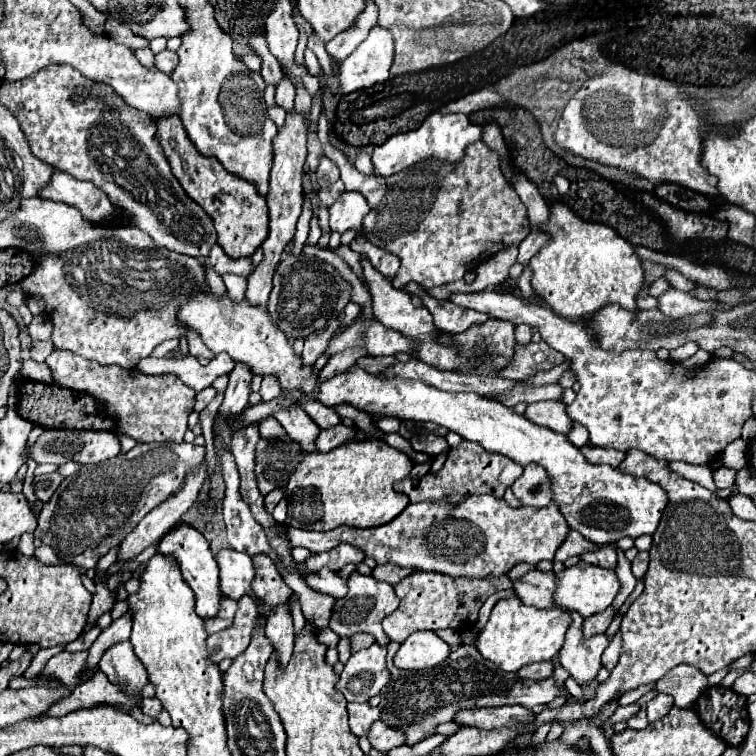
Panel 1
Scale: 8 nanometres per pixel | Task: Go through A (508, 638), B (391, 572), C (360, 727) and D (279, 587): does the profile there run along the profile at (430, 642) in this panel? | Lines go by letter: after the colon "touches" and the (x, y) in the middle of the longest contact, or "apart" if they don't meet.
A: apart
B: apart
C: apart
D: apart

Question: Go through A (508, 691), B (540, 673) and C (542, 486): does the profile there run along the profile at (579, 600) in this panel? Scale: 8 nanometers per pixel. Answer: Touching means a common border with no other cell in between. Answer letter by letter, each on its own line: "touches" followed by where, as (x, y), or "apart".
A: apart
B: apart
C: apart

